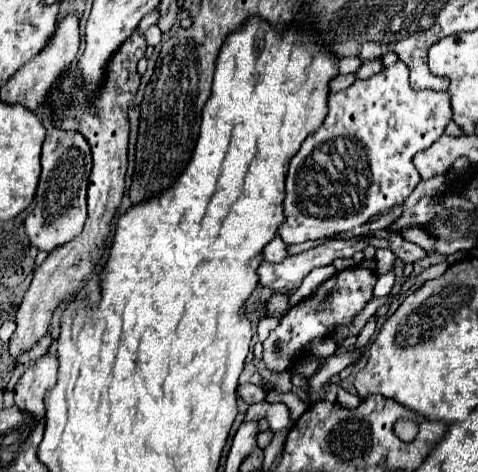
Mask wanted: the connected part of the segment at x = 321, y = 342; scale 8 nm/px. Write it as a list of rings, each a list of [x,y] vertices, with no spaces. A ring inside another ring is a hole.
[[[315,339],[310,347],[310,353],[318,358],[326,358],[334,355],[338,345],[336,342],[327,339]]]

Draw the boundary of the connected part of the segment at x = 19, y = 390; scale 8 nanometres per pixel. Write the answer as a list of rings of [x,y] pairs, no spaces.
[[[52,355],[38,359],[16,383],[14,387],[14,405],[32,415],[36,421],[44,419],[44,397],[50,387],[56,385],[58,361]]]

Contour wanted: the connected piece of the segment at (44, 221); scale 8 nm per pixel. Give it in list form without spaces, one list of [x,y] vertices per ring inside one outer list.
[[[52,131],[46,135],[42,149],[42,175],[36,191],[36,203],[24,221],[30,245],[52,253],[80,235],[86,221],[86,187],[92,169],[90,145],[78,131]]]

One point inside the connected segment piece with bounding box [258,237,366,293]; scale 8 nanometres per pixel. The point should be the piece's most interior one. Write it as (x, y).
(286, 276)

